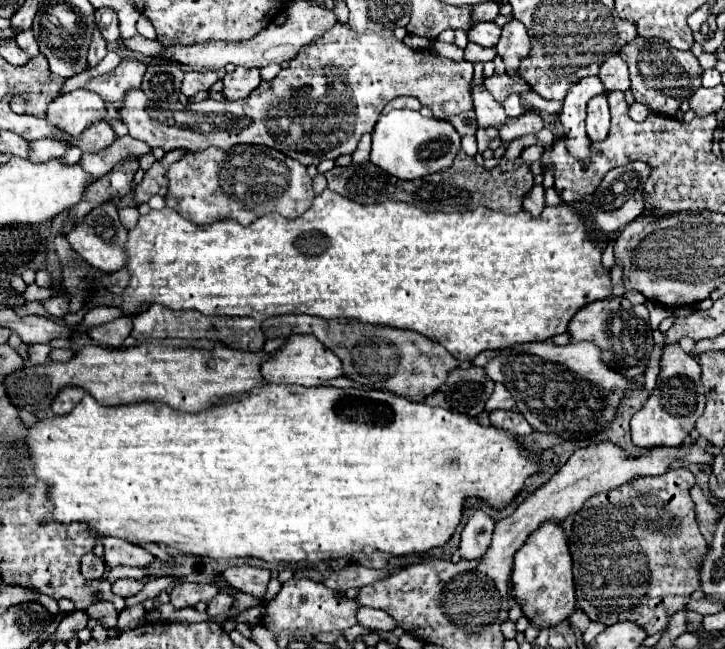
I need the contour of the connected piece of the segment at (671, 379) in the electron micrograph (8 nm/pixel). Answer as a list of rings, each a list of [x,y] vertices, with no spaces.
[[[665,344],[657,386],[651,392],[647,404],[631,418],[633,444],[647,450],[657,446],[679,446],[693,430],[697,416],[703,412],[703,404],[705,396],[701,386],[701,366],[695,358],[685,354],[679,344]]]

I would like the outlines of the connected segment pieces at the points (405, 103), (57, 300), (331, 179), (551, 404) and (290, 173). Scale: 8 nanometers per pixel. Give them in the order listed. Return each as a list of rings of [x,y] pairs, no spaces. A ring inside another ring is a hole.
[[[397,96],[393,98],[385,108],[383,112],[391,112],[395,108],[409,108],[409,110],[419,110],[421,108],[421,102],[417,98],[411,98],[411,96]]]
[[[55,296],[55,298],[49,298],[49,300],[43,300],[41,302],[49,314],[61,318],[67,314],[67,308],[69,308],[69,300],[65,296]]]
[[[463,150],[457,154],[451,170],[443,170],[443,172],[417,178],[417,180],[399,180],[371,162],[349,164],[343,168],[335,166],[333,170],[325,172],[325,178],[327,178],[327,186],[333,192],[343,194],[345,198],[359,204],[399,200],[411,206],[419,206],[423,210],[439,210],[439,212],[465,212],[481,204],[503,214],[517,214],[523,210],[523,198],[533,188],[533,174],[527,162],[523,160],[501,162],[493,170],[485,170],[483,166],[475,162],[475,158],[467,156]],[[479,196],[481,196],[481,202],[479,202]]]
[[[553,342],[519,344],[513,348],[501,350],[501,354],[485,366],[485,372],[487,376],[491,376],[493,382],[503,382],[509,388],[511,396],[517,402],[517,410],[527,418],[527,422],[535,430],[543,434],[555,434],[557,438],[563,438],[565,442],[591,440],[597,434],[601,434],[605,428],[609,428],[613,420],[617,418],[621,402],[633,390],[633,380],[609,368],[601,360],[601,350],[593,342],[571,342],[567,346],[557,346]]]
[[[249,144],[233,146],[231,150],[207,148],[199,152],[187,152],[187,156],[183,156],[169,168],[167,178],[167,206],[171,206],[197,226],[207,226],[225,218],[237,220],[239,224],[247,226],[251,224],[251,220],[257,220],[267,212],[279,212],[281,216],[295,218],[311,206],[311,200],[315,196],[311,188],[311,176],[307,174],[303,164],[289,156],[277,154],[273,148]],[[267,162],[275,162],[277,170],[271,172],[271,168],[265,168]],[[263,172],[267,174],[263,176]],[[269,180],[273,180],[273,184]]]

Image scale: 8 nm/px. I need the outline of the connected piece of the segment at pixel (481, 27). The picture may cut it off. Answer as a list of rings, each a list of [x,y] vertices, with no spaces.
[[[483,22],[483,24],[477,24],[475,28],[471,28],[467,32],[469,40],[479,44],[479,46],[485,46],[485,48],[493,48],[501,36],[501,26],[497,26],[495,22]]]

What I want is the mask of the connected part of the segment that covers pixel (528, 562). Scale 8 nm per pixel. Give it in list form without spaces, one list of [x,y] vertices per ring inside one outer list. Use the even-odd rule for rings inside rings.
[[[545,520],[531,532],[527,542],[517,550],[513,564],[513,596],[521,604],[523,614],[537,626],[555,626],[569,618],[575,610],[575,586],[573,586],[573,562],[565,542],[565,534],[559,522]]]

